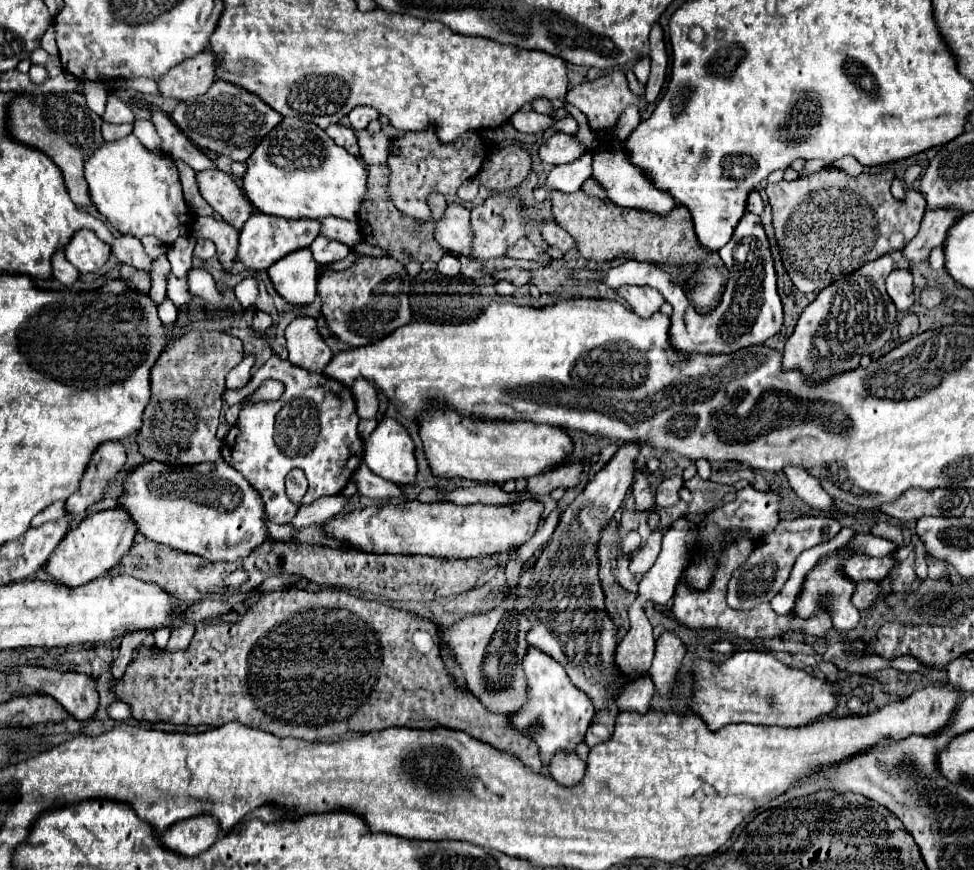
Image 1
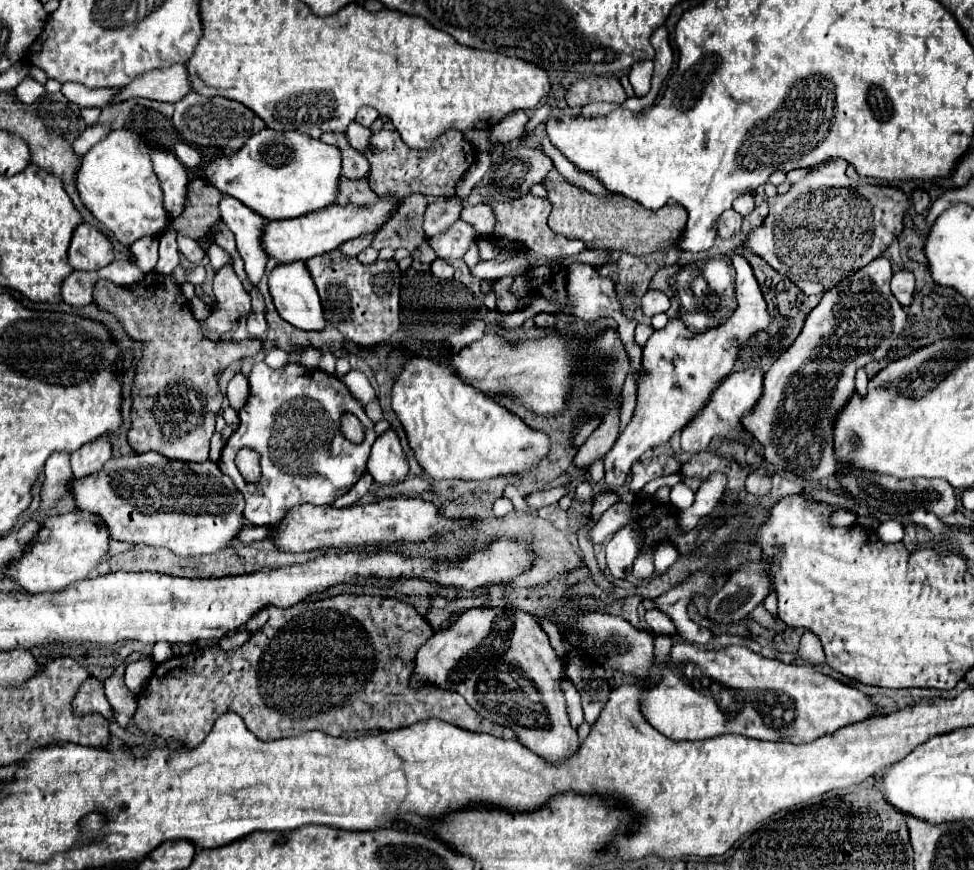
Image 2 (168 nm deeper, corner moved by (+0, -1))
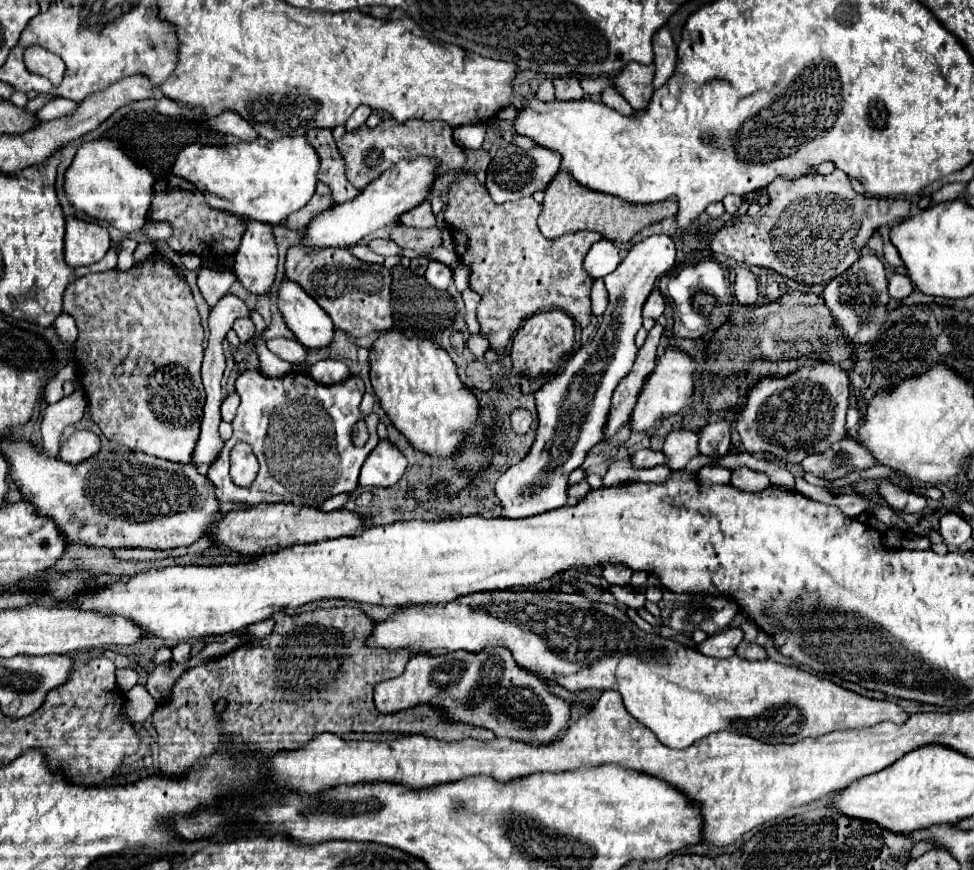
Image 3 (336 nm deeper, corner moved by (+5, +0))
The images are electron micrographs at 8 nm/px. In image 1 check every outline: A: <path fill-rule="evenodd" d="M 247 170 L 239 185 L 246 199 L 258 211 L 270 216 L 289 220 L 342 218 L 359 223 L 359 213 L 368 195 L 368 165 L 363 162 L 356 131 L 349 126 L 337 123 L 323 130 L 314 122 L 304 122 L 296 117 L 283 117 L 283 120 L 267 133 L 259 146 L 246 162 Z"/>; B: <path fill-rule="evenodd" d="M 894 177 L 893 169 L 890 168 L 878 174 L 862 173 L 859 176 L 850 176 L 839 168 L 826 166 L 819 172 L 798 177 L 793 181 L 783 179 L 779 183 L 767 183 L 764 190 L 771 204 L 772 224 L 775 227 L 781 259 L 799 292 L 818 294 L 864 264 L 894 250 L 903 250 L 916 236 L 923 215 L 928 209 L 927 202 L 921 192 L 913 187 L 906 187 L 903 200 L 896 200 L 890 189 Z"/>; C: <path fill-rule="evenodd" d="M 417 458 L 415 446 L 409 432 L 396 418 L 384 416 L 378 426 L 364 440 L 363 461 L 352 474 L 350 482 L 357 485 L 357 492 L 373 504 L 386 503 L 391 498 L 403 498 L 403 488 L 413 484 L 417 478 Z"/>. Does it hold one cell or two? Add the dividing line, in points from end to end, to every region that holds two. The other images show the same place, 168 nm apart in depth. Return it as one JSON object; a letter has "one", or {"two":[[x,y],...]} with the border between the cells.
{"A":{"two":[[326,130],[325,132],[349,153],[359,155]]},"B":"one","C":{"two":[[364,460],[379,476],[402,486]]}}

